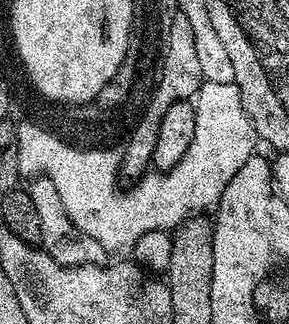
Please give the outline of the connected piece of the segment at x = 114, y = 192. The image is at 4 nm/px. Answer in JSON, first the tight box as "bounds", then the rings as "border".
{"bounds":[17,82,258,252],"border":[[[203,82],[198,88],[194,99],[194,105],[196,107],[196,119],[194,120],[194,140],[190,144],[190,148],[186,148],[186,156],[182,156],[182,160],[178,160],[178,164],[174,164],[174,168],[163,172],[149,172],[139,180],[133,181],[129,190],[120,190],[121,183],[118,181],[120,174],[114,168],[114,160],[105,155],[76,155],[72,154],[71,148],[66,148],[57,140],[48,138],[47,132],[41,131],[25,131],[17,135],[17,152],[18,152],[18,164],[20,165],[21,175],[28,176],[28,174],[36,174],[32,176],[43,176],[47,181],[54,184],[54,188],[58,192],[58,196],[66,212],[70,216],[70,220],[78,229],[81,234],[90,236],[98,245],[106,252],[112,252],[112,250],[126,250],[131,251],[135,242],[140,236],[146,234],[146,232],[154,232],[155,230],[165,230],[167,232],[175,231],[176,227],[185,222],[186,219],[193,216],[203,215],[205,212],[211,211],[215,207],[216,203],[220,201],[222,192],[226,188],[226,184],[230,184],[230,180],[234,180],[234,176],[238,172],[238,168],[242,168],[242,164],[246,164],[246,160],[250,160],[257,153],[256,146],[258,147],[258,139],[256,131],[252,129],[250,120],[246,116],[246,108],[242,108],[242,96],[240,95],[240,89],[236,87],[235,82],[230,84],[214,84],[213,82]]]}

